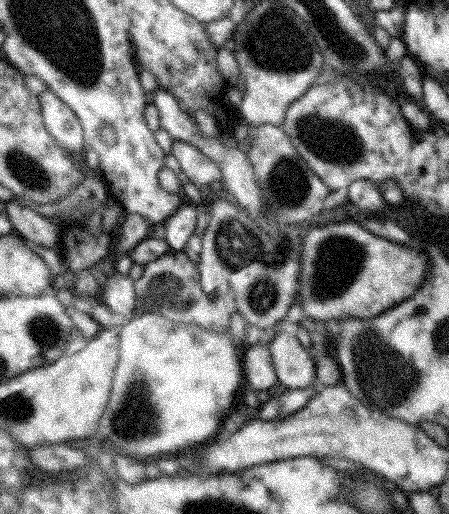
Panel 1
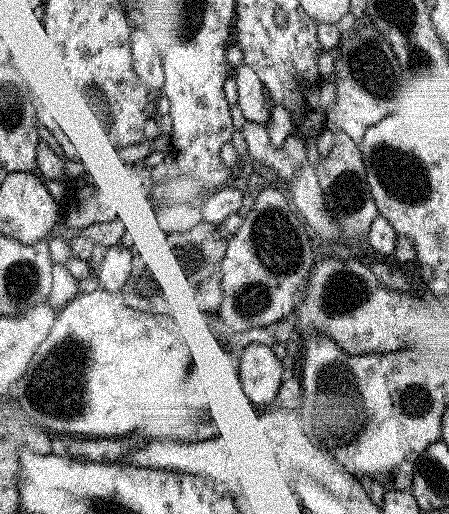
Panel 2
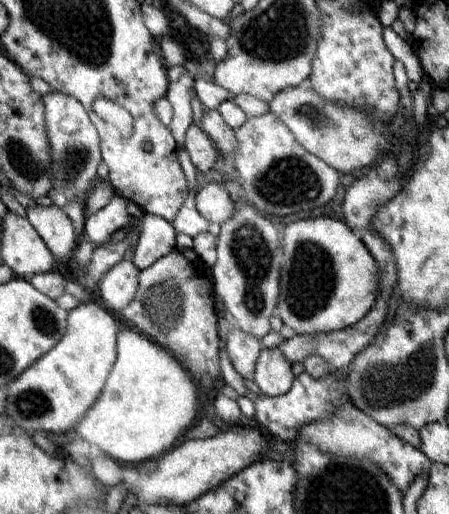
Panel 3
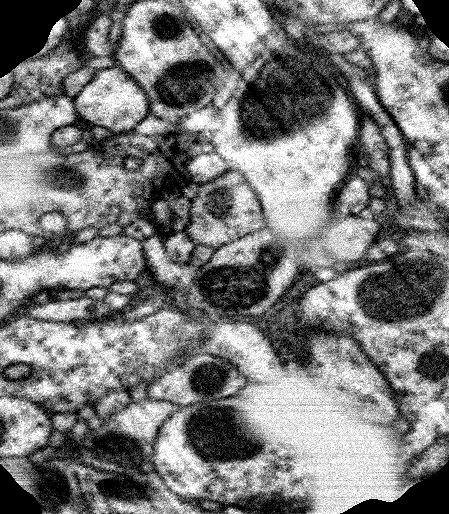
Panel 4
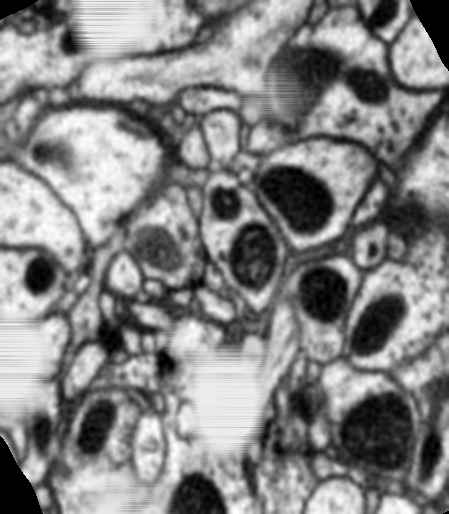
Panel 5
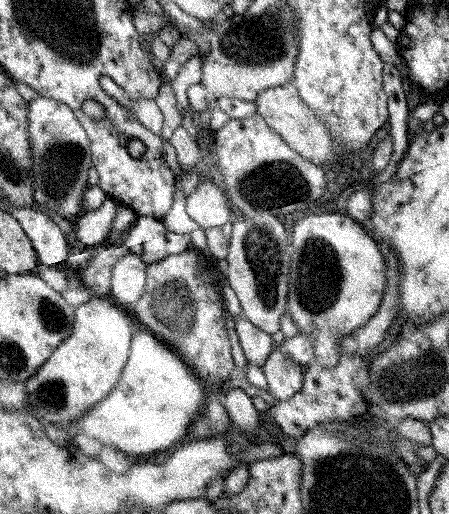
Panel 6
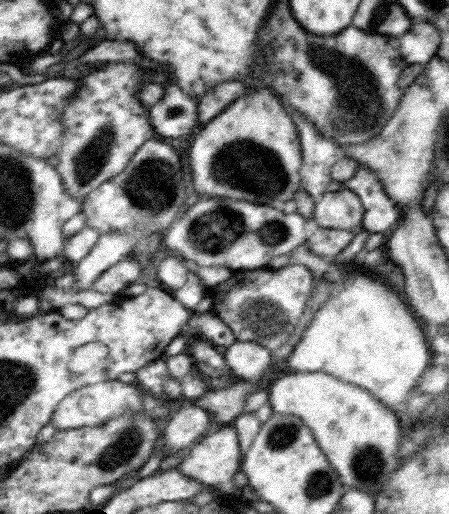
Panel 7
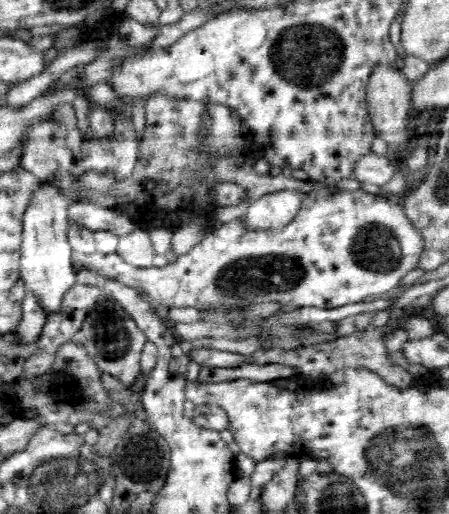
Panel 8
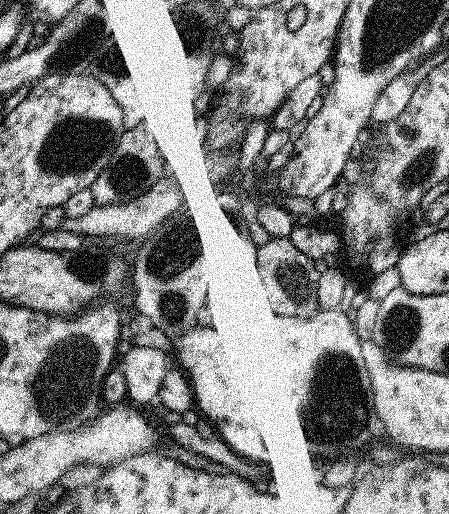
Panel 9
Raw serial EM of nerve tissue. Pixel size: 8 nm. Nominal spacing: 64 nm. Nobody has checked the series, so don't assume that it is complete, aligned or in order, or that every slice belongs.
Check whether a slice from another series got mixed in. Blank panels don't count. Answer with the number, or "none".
8

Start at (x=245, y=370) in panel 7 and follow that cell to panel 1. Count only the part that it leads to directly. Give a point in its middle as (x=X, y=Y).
(x=119, y=296)

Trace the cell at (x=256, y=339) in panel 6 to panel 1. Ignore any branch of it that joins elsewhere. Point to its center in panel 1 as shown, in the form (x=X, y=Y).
(x=258, y=366)

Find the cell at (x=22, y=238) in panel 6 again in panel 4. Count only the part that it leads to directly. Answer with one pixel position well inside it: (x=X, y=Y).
(x=113, y=99)

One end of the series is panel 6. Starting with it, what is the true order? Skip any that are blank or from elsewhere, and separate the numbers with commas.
6, 3, 7, 5, 1, 2, 9, 4

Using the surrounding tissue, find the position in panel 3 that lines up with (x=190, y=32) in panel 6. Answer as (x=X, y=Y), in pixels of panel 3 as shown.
(x=201, y=28)

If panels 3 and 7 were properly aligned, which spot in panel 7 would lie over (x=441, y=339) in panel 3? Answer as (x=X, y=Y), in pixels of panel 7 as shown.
(x=314, y=43)

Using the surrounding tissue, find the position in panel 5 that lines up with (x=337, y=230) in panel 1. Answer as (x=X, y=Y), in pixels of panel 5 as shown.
(x=323, y=230)

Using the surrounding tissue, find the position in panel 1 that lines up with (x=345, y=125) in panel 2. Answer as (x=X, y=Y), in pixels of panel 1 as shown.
(x=268, y=114)

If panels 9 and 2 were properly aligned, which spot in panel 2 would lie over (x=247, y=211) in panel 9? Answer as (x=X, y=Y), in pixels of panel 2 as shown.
(x=249, y=205)

